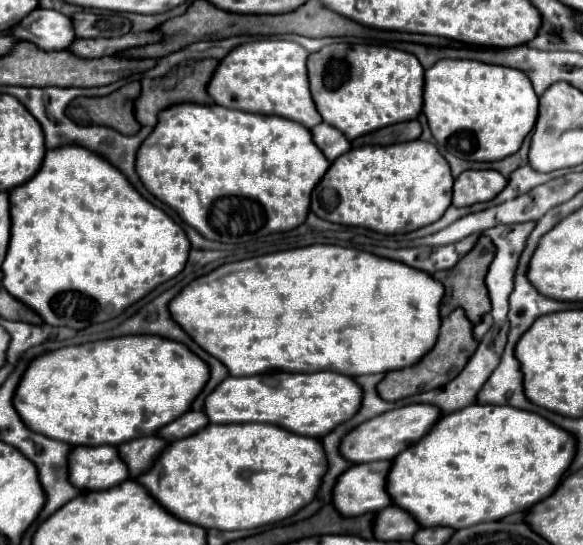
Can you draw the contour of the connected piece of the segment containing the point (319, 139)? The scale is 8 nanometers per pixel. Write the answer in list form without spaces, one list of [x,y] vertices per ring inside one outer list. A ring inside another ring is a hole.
[[[325,122],[311,128],[311,134],[313,134],[313,142],[317,144],[317,148],[325,154],[329,162],[333,162],[337,156],[345,154],[351,148],[351,142],[339,130]]]

